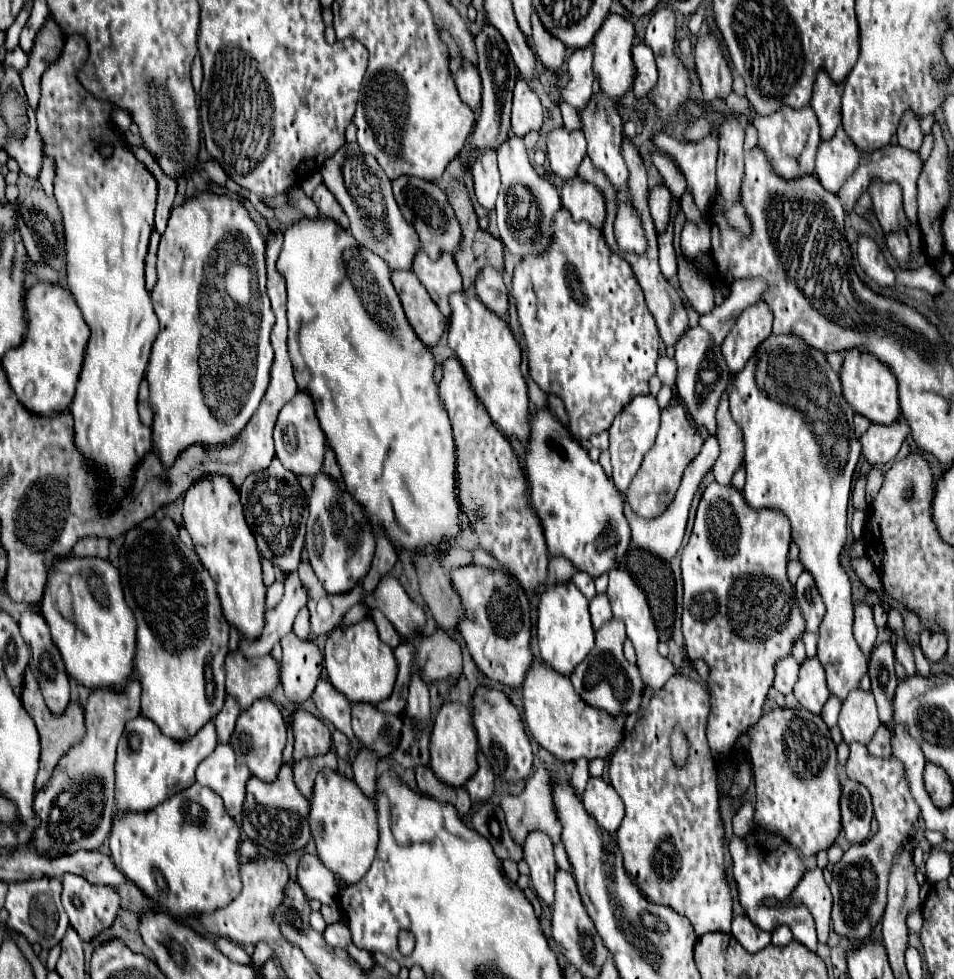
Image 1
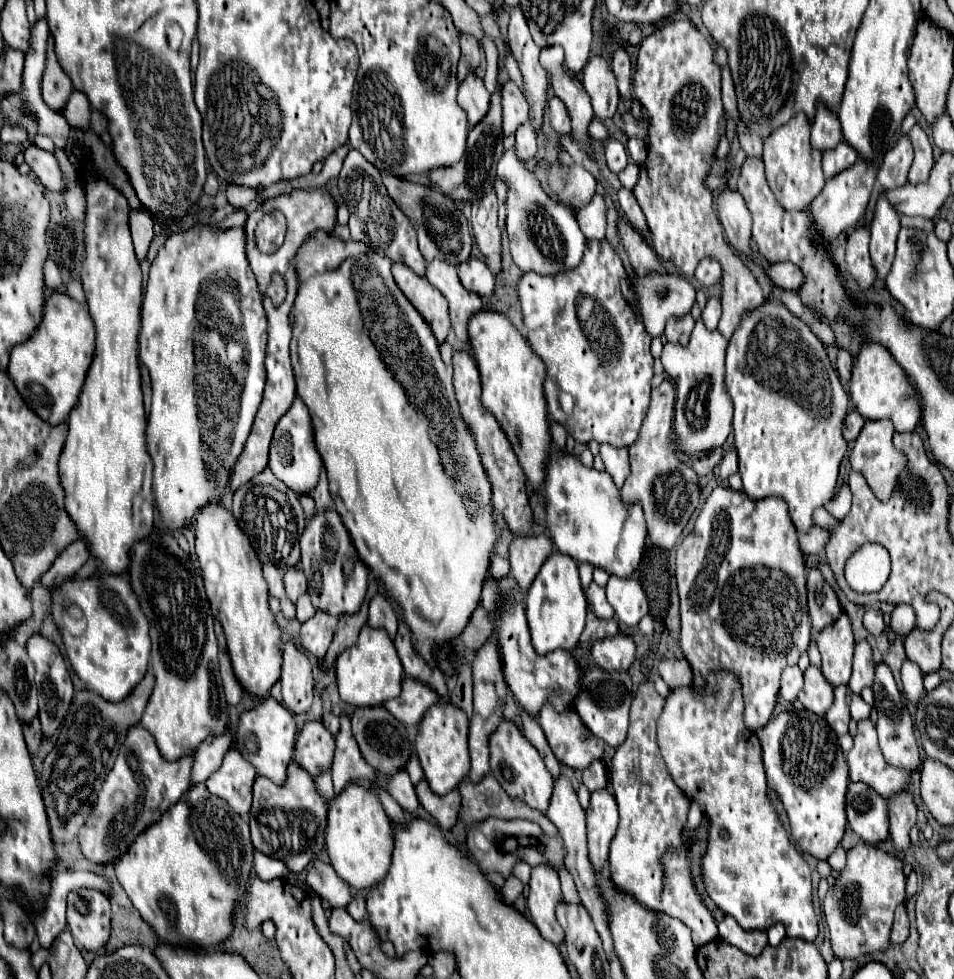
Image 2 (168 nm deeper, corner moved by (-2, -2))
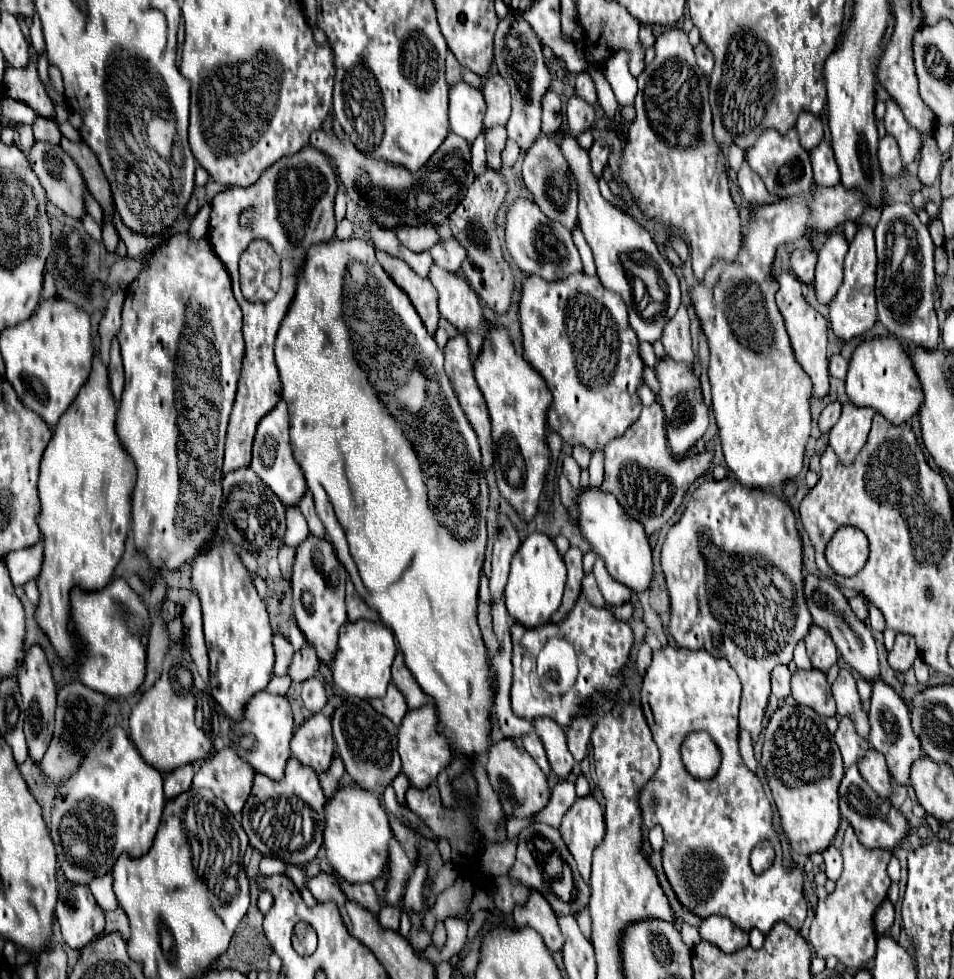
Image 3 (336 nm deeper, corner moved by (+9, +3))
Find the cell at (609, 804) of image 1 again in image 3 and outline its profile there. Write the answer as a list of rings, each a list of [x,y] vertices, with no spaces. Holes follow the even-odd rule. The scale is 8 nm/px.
[[[594,796],[578,798],[560,824],[562,838],[574,856],[584,882],[590,882],[590,864],[594,848],[604,840],[604,812]]]

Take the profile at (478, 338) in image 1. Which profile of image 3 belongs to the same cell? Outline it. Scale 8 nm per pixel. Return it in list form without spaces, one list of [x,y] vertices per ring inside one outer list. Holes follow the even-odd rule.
[[[490,328],[486,334],[488,336],[484,350],[474,362],[474,374],[492,420],[496,484],[516,514],[522,520],[530,522],[538,512],[538,502],[550,464],[550,450],[546,442],[546,414],[552,402],[552,394],[544,378],[536,374],[536,370],[532,370],[532,366],[514,350],[504,328]]]

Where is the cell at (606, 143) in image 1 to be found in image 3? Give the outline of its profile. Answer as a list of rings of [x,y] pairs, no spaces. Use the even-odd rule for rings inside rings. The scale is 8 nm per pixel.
[[[594,142],[594,146],[588,150],[588,156],[590,156],[592,174],[596,174],[596,178],[600,178],[604,166],[606,166],[606,160],[608,160],[608,146],[602,142]]]

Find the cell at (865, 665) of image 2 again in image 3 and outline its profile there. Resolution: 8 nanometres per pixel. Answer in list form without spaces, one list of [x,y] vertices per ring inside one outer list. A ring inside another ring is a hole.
[[[840,670],[840,676],[832,684],[832,694],[836,700],[838,714],[850,718],[850,722],[856,726],[858,734],[868,740],[868,734],[870,734],[868,714],[862,708],[862,700],[856,692],[856,680],[852,678],[850,670]]]

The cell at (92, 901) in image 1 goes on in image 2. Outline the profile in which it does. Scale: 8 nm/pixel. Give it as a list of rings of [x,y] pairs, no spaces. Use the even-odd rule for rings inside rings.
[[[103,891],[69,893],[67,923],[75,941],[87,951],[99,951],[109,941],[111,903]]]

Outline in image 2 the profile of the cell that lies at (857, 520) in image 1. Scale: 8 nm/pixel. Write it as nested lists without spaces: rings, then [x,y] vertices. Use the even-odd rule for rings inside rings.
[[[843,485],[843,489],[839,493],[835,493],[833,503],[829,505],[829,513],[837,519],[845,519],[845,515],[851,509],[851,491],[847,485]]]

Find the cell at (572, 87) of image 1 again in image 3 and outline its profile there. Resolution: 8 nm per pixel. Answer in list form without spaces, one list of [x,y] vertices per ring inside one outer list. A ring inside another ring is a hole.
[[[548,90],[542,102],[542,132],[556,134],[564,124],[564,108],[562,100],[556,92]]]

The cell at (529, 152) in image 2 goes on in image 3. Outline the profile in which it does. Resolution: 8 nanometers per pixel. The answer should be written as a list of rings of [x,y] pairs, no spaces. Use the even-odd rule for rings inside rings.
[[[508,140],[508,142],[506,142],[506,148],[502,150],[502,166],[504,166],[504,168],[514,166],[518,154],[520,154],[520,148],[518,148],[512,140]]]

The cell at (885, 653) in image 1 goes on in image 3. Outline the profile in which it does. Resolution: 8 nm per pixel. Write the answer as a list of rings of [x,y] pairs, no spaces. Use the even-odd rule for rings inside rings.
[[[874,682],[872,686],[872,704],[870,704],[870,746],[876,748],[880,754],[884,754],[886,758],[886,766],[888,772],[892,776],[892,780],[900,786],[910,784],[910,766],[922,756],[922,746],[918,736],[914,734],[912,726],[910,726],[910,710],[904,704],[904,700],[884,682]]]

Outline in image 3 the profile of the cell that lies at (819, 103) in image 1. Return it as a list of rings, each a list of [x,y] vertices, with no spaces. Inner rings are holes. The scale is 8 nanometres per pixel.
[[[802,112],[798,116],[796,132],[798,132],[798,138],[800,138],[800,146],[804,146],[804,150],[816,148],[824,138],[822,120],[818,116],[810,114],[810,112]]]

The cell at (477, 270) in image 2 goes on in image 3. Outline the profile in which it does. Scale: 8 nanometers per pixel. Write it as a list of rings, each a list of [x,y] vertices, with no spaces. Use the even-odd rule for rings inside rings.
[[[444,238],[444,240],[436,242],[436,246],[432,246],[432,250],[428,250],[428,252],[434,258],[434,262],[448,272],[458,272],[466,258],[464,248],[454,238]]]

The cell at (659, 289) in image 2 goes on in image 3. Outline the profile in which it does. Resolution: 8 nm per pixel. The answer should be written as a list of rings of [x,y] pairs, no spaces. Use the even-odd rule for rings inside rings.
[[[566,136],[562,140],[562,152],[572,168],[572,174],[578,182],[578,196],[580,196],[580,206],[578,206],[578,216],[580,216],[580,230],[584,232],[584,238],[594,254],[594,262],[596,262],[596,268],[598,268],[598,278],[600,282],[604,282],[604,288],[620,294],[620,298],[624,300],[624,304],[628,306],[628,322],[632,326],[632,330],[636,330],[636,336],[640,342],[658,342],[660,336],[662,336],[662,328],[664,324],[676,314],[678,306],[680,306],[680,284],[678,284],[678,278],[670,266],[670,262],[660,254],[658,246],[654,244],[652,236],[628,214],[620,212],[618,208],[614,208],[610,202],[606,202],[598,190],[598,180],[594,178],[594,174],[590,172],[590,160],[588,160],[588,152],[582,150],[576,142],[574,136]],[[628,252],[644,252],[648,258],[654,260],[654,264],[658,266],[660,274],[664,276],[664,282],[666,282],[666,302],[664,302],[664,310],[656,312],[650,320],[646,320],[644,316],[640,316],[636,310],[634,310],[634,298],[632,298],[632,284],[630,284],[630,278],[626,274],[626,268],[622,264],[622,256],[628,254]]]

